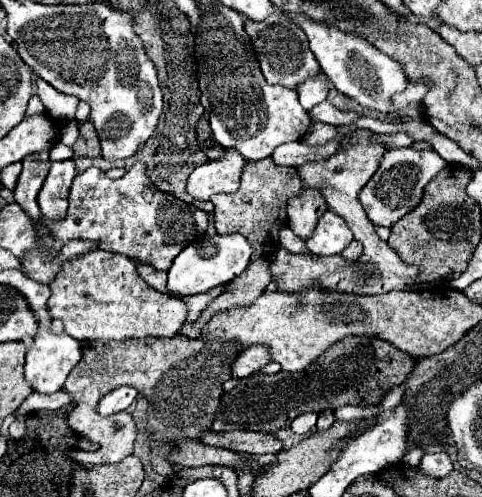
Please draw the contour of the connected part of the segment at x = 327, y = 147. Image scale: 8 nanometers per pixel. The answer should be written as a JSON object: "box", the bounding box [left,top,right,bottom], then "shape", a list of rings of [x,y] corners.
{"box":[273,141,343,167],"shape":[[[293,141],[277,147],[273,153],[273,161],[287,167],[301,167],[303,163],[309,163],[309,161],[327,159],[329,155],[335,155],[341,149],[343,149],[341,141],[329,141],[321,147],[309,147],[303,141]]]}

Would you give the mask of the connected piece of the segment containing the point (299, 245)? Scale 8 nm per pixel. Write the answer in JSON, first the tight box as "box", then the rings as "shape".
{"box":[279,227,307,253],"shape":[[[283,227],[281,233],[279,233],[279,243],[281,247],[285,247],[287,251],[293,251],[293,253],[305,253],[307,247],[303,243],[303,239],[299,235],[295,235],[289,227]]]}

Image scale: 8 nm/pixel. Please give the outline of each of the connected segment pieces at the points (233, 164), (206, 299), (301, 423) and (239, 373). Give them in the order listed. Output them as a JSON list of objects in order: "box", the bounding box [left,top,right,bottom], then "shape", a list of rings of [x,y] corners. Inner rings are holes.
[{"box":[187,150,245,201],"shape":[[[228,150],[221,159],[195,167],[187,179],[189,195],[199,201],[209,201],[215,193],[234,193],[239,188],[245,163],[240,153]]]},{"box":[173,285,227,323],"shape":[[[227,285],[215,287],[213,291],[207,291],[207,293],[201,293],[201,295],[193,295],[193,297],[181,297],[181,295],[173,295],[173,297],[183,299],[185,305],[187,305],[187,321],[185,321],[185,323],[195,323],[195,321],[199,319],[201,311],[203,311],[215,297],[219,297],[225,289],[227,289]]]},{"box":[291,413,317,435],"shape":[[[303,413],[303,415],[297,416],[297,419],[291,423],[291,429],[293,429],[297,435],[305,435],[305,433],[311,433],[311,431],[313,431],[313,427],[315,427],[317,423],[317,419],[317,413]]]},{"box":[231,345,271,379],"shape":[[[261,345],[247,347],[247,349],[241,353],[241,357],[237,357],[237,359],[233,361],[231,377],[233,377],[233,379],[249,377],[249,375],[257,373],[261,367],[265,367],[267,363],[271,363],[271,359],[269,359],[269,349],[267,349],[267,347],[261,347]]]}]

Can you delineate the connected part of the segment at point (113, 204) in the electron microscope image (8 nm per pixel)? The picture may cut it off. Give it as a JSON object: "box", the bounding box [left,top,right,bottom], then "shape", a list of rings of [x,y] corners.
{"box":[41,163,207,271],"shape":[[[135,163],[121,179],[105,177],[99,167],[75,175],[69,193],[69,211],[61,221],[43,219],[41,223],[49,229],[55,239],[51,251],[57,255],[61,247],[71,239],[87,239],[99,243],[99,249],[121,253],[139,263],[147,263],[159,271],[167,271],[183,247],[197,241],[207,229],[207,213],[195,209],[189,203],[179,201],[173,195],[165,195],[155,189],[147,175],[145,165]]]}

